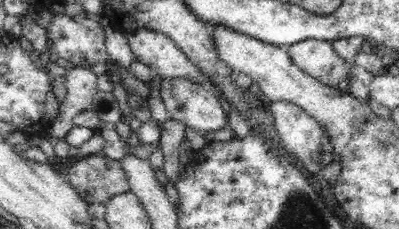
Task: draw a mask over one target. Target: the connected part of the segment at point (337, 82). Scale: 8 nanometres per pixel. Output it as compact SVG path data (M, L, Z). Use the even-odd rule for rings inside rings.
M308 39L287 48L291 62L310 78L326 86L349 92L349 70L352 63L342 60L328 40Z

